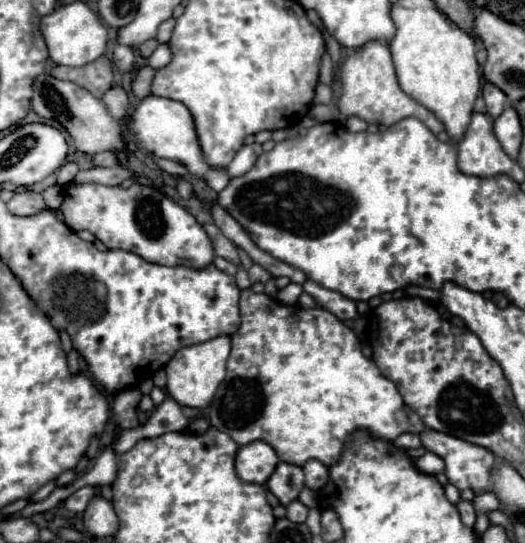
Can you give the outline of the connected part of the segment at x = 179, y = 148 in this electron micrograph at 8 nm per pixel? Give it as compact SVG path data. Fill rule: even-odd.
M148 96L148 98L140 100L140 104L130 114L128 134L136 142L138 150L142 150L146 154L154 154L158 158L166 158L166 160L174 160L174 162L184 164L192 176L204 178L216 192L220 192L220 190L224 190L224 186L228 186L230 178L228 178L226 170L224 168L210 168L204 162L202 150L200 150L200 144L196 138L192 114L188 112L188 108L182 102L160 98L160 96Z

